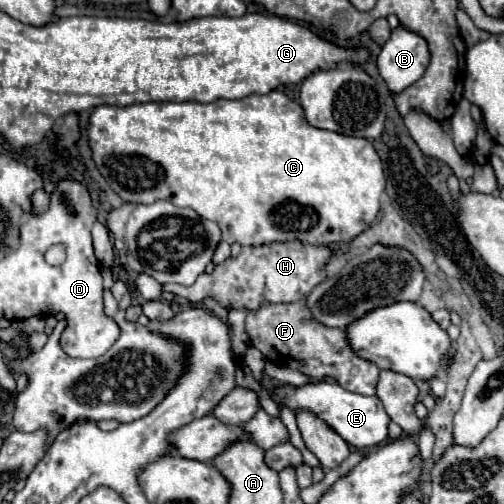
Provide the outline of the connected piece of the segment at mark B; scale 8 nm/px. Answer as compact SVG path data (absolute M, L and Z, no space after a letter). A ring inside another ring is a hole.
M399 25L391 31L389 41L381 47L377 67L389 91L401 93L423 77L429 59L431 53L427 41L421 35Z

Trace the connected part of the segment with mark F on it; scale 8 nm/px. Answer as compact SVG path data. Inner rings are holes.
M305 301L289 305L263 305L259 307L259 311L249 311L245 327L251 345L257 347L265 355L265 359L277 365L299 369L303 375L309 377L309 383L321 383L325 377L333 377L341 387L347 387L349 391L375 395L379 367L359 357L351 349L345 331L323 327L321 323L311 319Z

